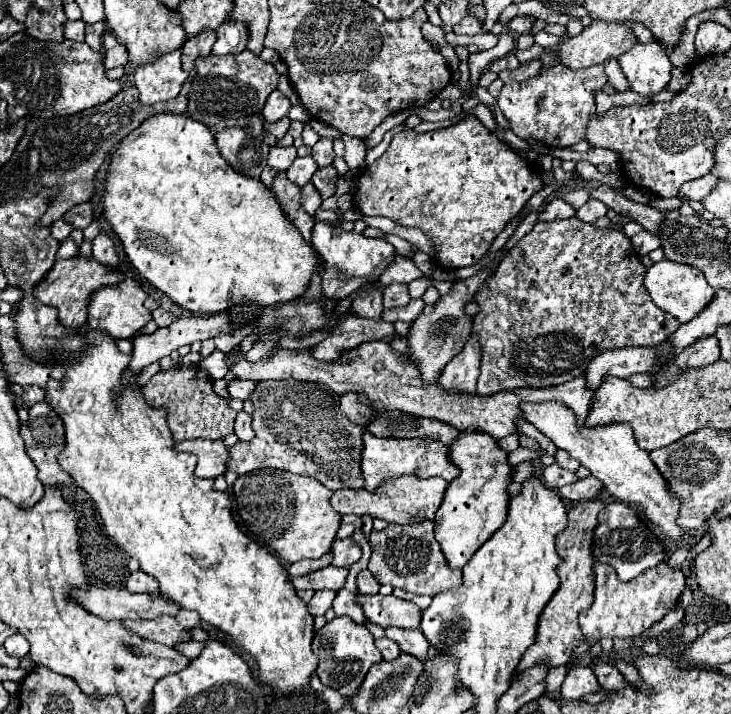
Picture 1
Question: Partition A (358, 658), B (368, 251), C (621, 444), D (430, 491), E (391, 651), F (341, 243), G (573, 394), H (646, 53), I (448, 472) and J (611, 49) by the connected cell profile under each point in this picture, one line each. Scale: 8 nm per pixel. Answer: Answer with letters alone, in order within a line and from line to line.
A
B F
C
D
E
G
H
I
J

